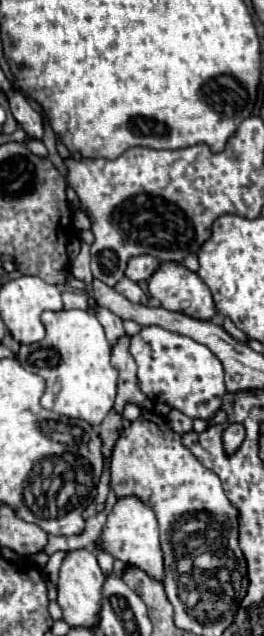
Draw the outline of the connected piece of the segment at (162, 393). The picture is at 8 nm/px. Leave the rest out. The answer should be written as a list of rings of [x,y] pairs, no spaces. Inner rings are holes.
[[[143,326],[131,336],[129,352],[137,362],[137,380],[141,392],[153,402],[167,404],[191,420],[211,420],[227,394],[223,382],[223,366],[219,358],[203,344],[169,332],[161,326]]]

